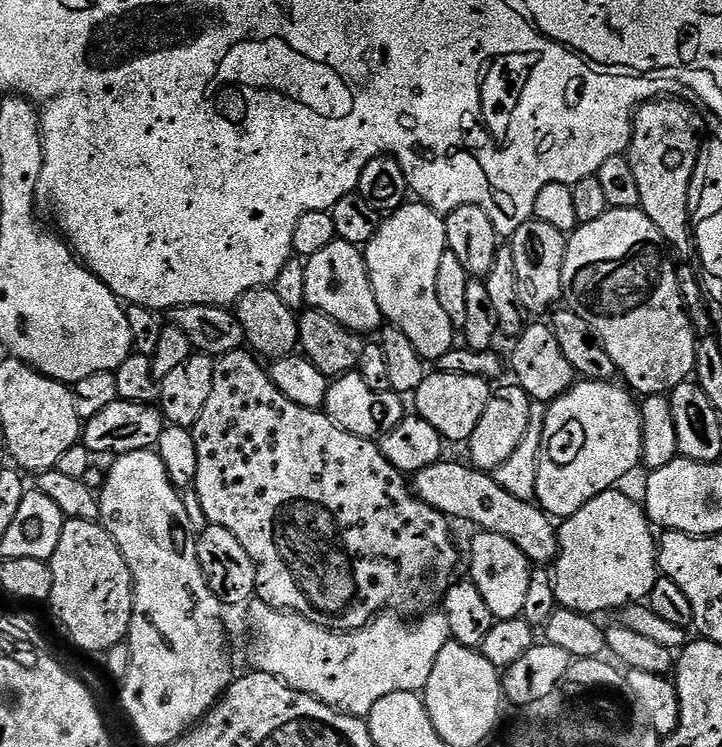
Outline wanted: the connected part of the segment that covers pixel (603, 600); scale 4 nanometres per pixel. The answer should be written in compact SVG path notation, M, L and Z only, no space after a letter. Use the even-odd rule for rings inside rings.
M618 488L603 491L559 527L562 572L555 577L554 583L557 603L563 608L591 616L612 608L622 610L630 604L645 601L660 578L658 540L651 520L639 501L634 502L620 491Z

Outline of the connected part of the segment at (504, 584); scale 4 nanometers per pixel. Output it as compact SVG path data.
M493 532L475 533L472 540L472 557L468 560L470 579L478 586L478 594L486 598L486 606L496 615L497 620L509 620L520 616L526 606L526 590L530 590L530 562L514 542L502 538L502 534Z

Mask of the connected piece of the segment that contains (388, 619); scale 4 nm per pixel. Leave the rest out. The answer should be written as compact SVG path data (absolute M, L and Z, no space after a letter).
M259 602L249 603L246 611L252 619L252 632L256 635L252 653L248 656L249 662L252 663L249 665L255 671L277 676L279 680L286 682L288 688L298 690L302 694L310 694L336 712L361 718L366 718L370 710L374 710L374 706L382 698L386 698L386 694L423 693L430 678L430 670L434 670L434 662L438 662L438 653L442 646L452 640L450 622L446 622L446 614L442 610L436 610L413 624L407 624L396 616L388 616L392 614L381 614L353 632L332 632L298 614L281 612L279 608L271 608Z

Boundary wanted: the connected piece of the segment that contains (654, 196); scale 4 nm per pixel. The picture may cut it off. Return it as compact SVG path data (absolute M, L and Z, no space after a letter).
M657 98L637 108L632 121L632 141L628 143L626 155L630 170L634 170L634 178L638 181L640 211L648 215L654 226L658 226L665 245L673 253L676 251L680 256L688 256L694 252L694 235L689 223L687 199L690 195L691 176L697 170L696 163L702 151L700 131L704 128L705 117L700 117L690 105L676 99L680 98Z

